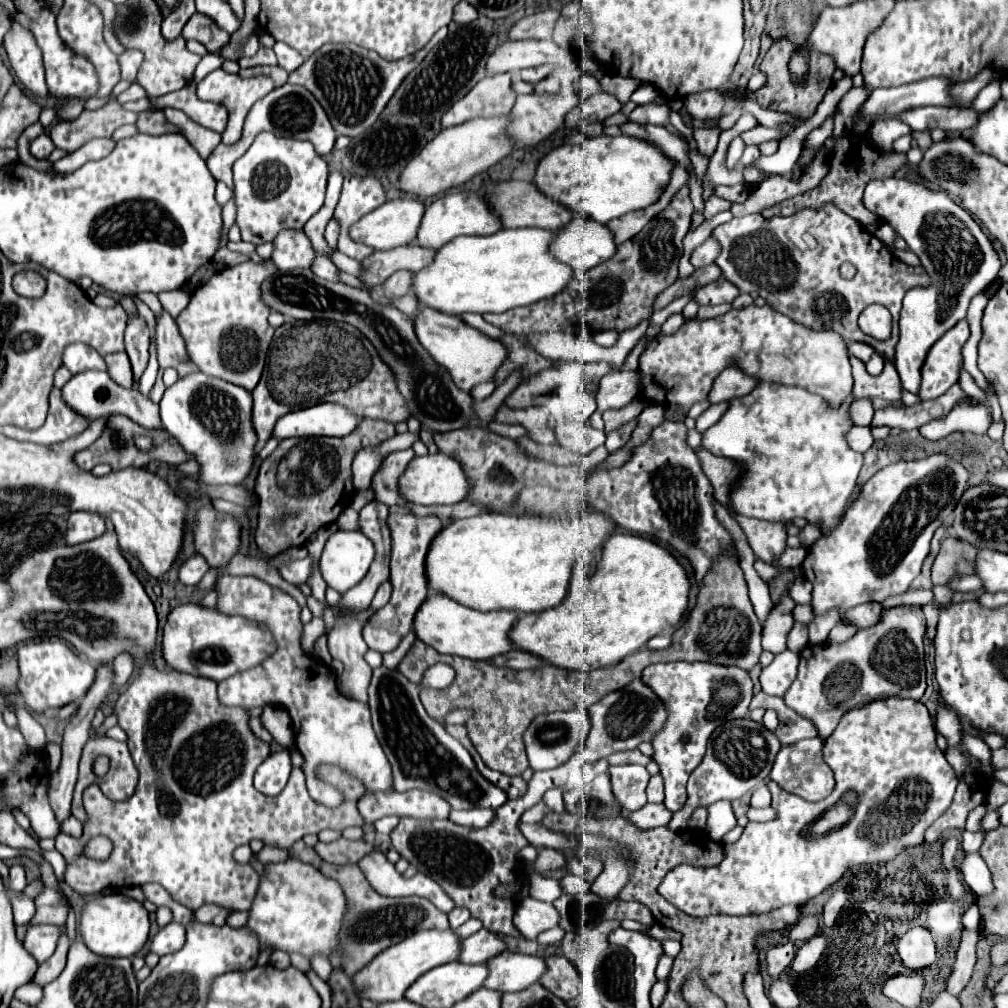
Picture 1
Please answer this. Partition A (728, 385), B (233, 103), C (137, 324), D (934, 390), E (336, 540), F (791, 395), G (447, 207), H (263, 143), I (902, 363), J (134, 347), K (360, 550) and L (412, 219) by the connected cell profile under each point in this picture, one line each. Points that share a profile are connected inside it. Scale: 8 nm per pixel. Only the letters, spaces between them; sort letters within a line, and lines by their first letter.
A
B
C J
D
E K
F
G
H
I
L

